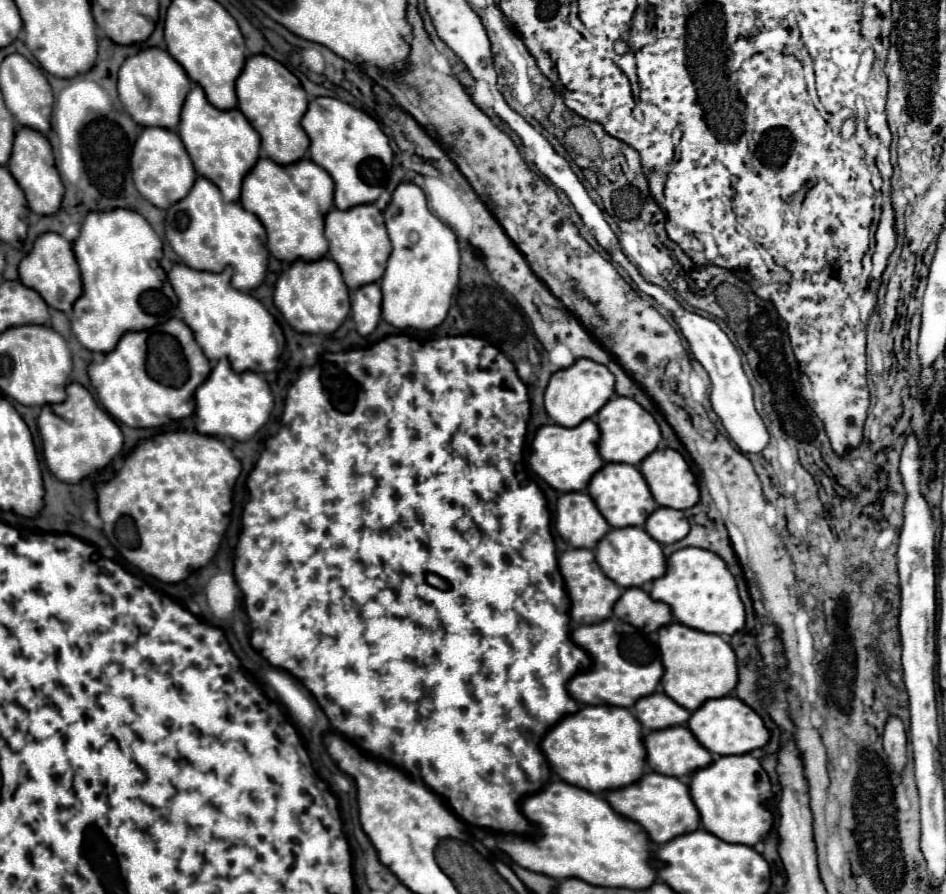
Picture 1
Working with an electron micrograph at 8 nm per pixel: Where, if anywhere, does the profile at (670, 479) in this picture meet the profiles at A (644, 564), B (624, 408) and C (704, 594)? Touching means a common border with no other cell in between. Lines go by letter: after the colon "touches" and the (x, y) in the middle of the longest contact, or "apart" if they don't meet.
A: apart
B: touches (646, 456)
C: apart

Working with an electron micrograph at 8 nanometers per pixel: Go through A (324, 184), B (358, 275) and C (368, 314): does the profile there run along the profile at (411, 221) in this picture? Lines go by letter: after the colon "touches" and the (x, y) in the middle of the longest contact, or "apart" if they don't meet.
A: apart
B: touches (390, 243)
C: touches (381, 299)

